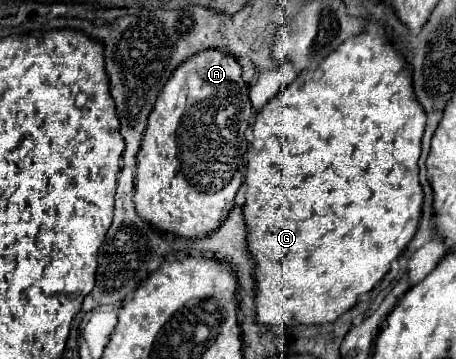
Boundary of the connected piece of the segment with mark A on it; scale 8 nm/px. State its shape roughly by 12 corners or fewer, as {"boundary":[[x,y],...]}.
{"boundary":[[186,59],[136,155],[138,215],[194,239],[244,181],[238,61]]}

